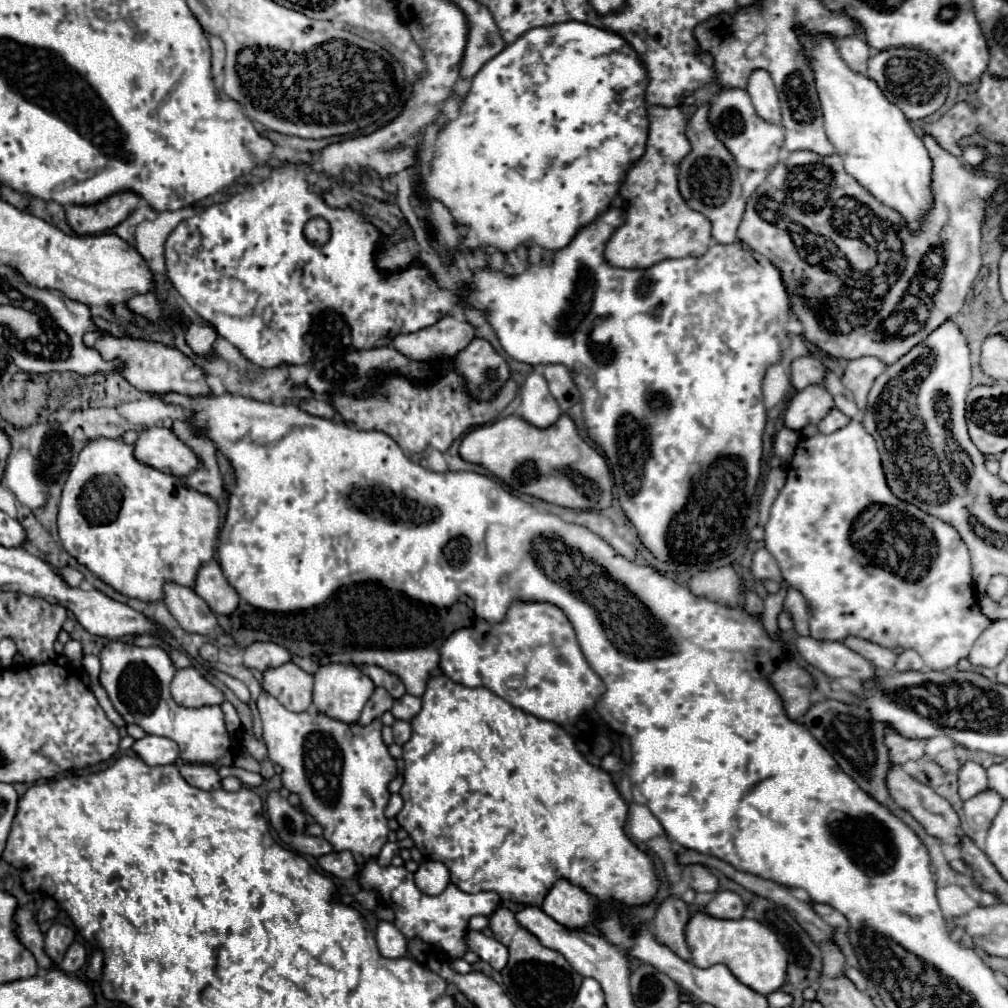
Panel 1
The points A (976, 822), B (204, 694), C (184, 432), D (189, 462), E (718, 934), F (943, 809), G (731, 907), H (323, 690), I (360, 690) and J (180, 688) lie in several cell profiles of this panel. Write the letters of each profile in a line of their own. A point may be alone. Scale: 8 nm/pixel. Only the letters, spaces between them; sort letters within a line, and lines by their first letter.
A
B J
C
D
E
F
G
H I

